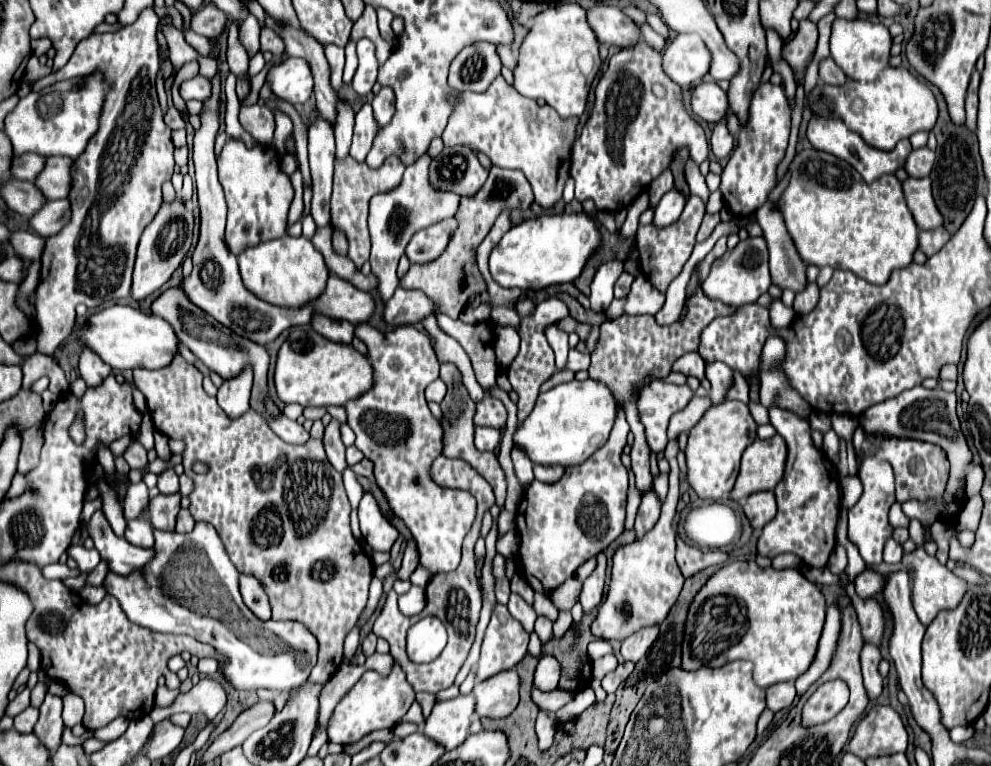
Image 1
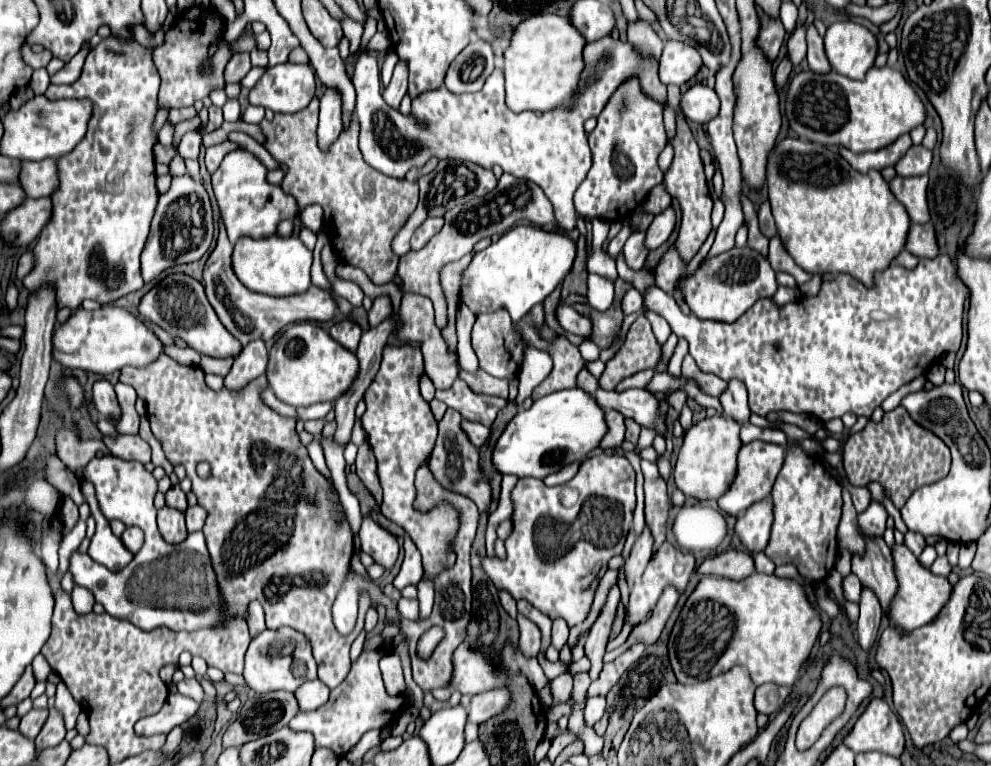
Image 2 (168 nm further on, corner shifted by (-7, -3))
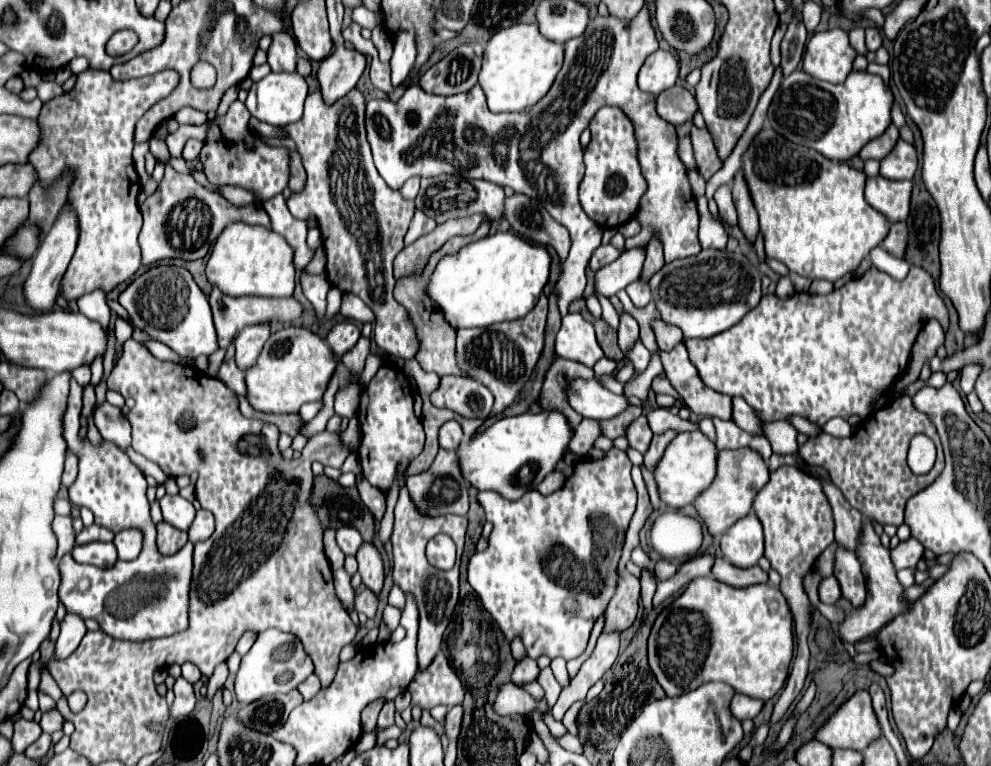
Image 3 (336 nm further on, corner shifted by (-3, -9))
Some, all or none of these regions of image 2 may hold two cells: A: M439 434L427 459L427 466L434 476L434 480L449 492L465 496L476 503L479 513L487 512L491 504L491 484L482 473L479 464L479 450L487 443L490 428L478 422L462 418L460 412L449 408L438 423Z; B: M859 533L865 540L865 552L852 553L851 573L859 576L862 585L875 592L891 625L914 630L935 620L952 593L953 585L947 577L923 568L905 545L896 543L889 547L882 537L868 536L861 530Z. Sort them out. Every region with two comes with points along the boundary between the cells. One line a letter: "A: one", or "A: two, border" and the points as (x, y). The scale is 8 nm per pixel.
A: two, border (463, 419), (459, 425), (471, 443), (477, 448)
B: two, border (891, 547), (890, 555), (898, 586), (886, 611)

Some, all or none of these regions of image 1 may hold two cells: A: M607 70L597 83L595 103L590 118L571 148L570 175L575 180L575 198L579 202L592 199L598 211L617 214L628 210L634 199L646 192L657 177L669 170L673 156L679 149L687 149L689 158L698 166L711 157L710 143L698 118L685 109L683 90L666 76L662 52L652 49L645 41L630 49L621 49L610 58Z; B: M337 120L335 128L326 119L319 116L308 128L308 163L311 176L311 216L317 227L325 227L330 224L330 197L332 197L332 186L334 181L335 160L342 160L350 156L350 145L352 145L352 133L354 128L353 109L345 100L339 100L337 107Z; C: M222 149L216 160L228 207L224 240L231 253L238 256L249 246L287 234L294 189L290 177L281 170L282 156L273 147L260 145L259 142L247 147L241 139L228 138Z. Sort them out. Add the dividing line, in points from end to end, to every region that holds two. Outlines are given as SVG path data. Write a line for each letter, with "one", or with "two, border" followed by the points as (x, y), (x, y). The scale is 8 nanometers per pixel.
A: one
B: two, border (334, 128), (333, 140), (335, 142), (335, 156), (337, 158)
C: one

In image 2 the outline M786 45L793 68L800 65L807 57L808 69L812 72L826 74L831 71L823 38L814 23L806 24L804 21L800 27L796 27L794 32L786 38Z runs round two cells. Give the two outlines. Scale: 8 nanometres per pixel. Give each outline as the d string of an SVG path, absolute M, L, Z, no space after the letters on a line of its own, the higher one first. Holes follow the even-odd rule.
M804 21L803 26L806 26L806 42L807 43L807 62L808 69L818 74L826 74L831 71L828 58L824 50L823 38L815 28L814 23L806 24Z
M806 26L796 27L794 32L786 38L787 52L793 68L800 65L802 60L807 57Z

